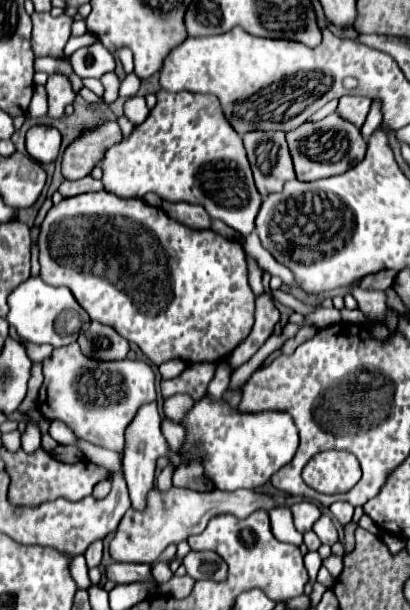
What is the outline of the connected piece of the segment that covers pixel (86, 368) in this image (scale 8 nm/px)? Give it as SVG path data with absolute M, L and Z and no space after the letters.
M71 343L61 349L53 349L53 353L43 359L43 387L39 389L39 401L37 407L43 413L45 419L59 419L63 421L79 439L85 439L93 445L123 453L125 447L125 429L133 421L137 409L143 403L155 401L155 375L151 367L145 361L131 361L131 359L121 359L121 361L97 361L81 353L77 343Z

